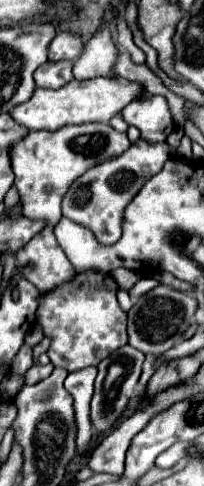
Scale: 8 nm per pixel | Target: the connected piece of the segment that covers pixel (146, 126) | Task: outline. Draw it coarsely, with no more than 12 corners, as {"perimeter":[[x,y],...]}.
{"perimeter":[[164,96],[130,102],[122,118],[142,140],[164,142],[174,120]]}

